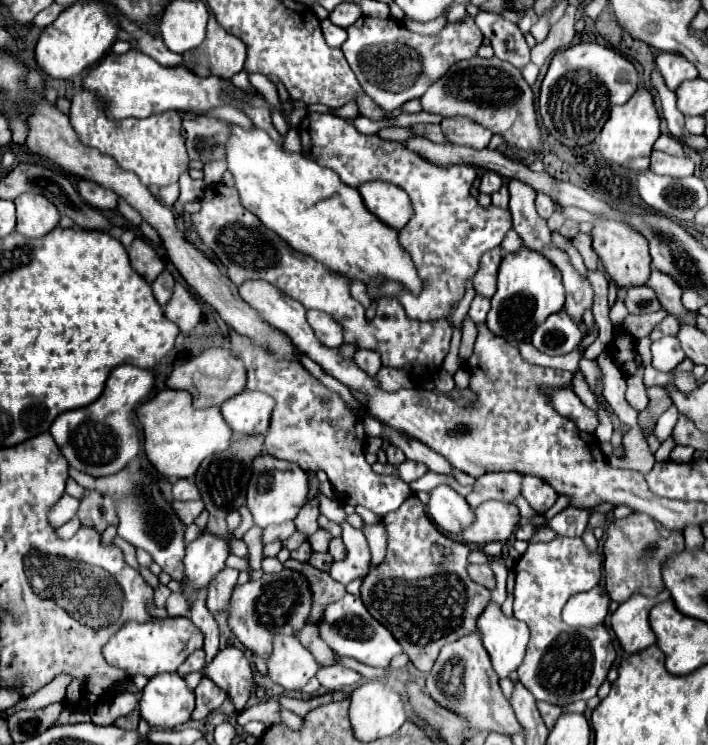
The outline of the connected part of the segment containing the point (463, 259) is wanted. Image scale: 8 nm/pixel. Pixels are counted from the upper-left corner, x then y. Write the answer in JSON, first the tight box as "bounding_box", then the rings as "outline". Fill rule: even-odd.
{"bounding_box":[300,113,512,321],"outline":[[[308,113],[302,123],[306,123],[306,129],[300,129],[302,153],[306,157],[316,159],[320,165],[336,171],[340,175],[340,179],[350,187],[358,189],[366,181],[388,181],[388,183],[404,189],[412,201],[414,213],[412,213],[408,225],[400,231],[400,245],[412,257],[416,271],[418,271],[420,279],[424,281],[424,289],[416,295],[416,293],[404,289],[404,285],[398,281],[386,281],[384,277],[378,277],[376,281],[366,285],[368,297],[370,299],[376,299],[376,297],[396,299],[404,307],[408,319],[416,319],[416,321],[448,319],[454,305],[458,305],[462,301],[462,297],[466,295],[466,283],[468,283],[468,279],[472,279],[476,275],[480,257],[486,251],[500,247],[504,235],[512,229],[510,211],[494,207],[494,205],[482,207],[478,203],[478,199],[474,199],[470,195],[470,185],[476,179],[476,169],[470,165],[452,165],[450,169],[440,169],[438,165],[432,165],[430,161],[424,161],[422,157],[408,153],[408,149],[404,149],[400,143],[390,143],[390,141],[382,141],[376,135],[358,133],[352,123],[340,119],[332,113]]]}

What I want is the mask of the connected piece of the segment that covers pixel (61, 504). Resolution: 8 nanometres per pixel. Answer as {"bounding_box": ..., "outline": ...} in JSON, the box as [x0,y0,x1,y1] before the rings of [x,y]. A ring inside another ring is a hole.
{"bounding_box":[48,493,80,527],"outline":[[[64,493],[64,497],[52,507],[52,513],[50,513],[48,519],[52,521],[52,525],[58,525],[60,527],[60,525],[64,525],[66,521],[70,521],[76,515],[78,507],[80,507],[80,501]]]}

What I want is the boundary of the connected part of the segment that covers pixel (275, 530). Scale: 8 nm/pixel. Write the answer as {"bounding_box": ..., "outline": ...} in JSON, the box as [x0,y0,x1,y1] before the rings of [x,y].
{"bounding_box":[262,521,296,545],"outline":[[[288,521],[288,523],[284,523],[284,525],[268,527],[268,529],[264,529],[264,533],[262,533],[262,543],[268,545],[268,543],[272,543],[272,541],[284,541],[284,539],[288,539],[294,531],[296,531],[296,527],[294,527],[292,521]]]}

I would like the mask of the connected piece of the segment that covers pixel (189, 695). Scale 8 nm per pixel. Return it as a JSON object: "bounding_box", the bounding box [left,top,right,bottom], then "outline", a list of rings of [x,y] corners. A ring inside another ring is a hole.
{"bounding_box":[140,671,194,729],"outline":[[[176,671],[152,677],[140,697],[140,713],[150,727],[174,729],[190,719],[194,707],[194,691]]]}

